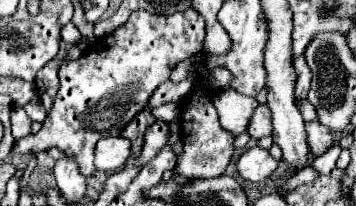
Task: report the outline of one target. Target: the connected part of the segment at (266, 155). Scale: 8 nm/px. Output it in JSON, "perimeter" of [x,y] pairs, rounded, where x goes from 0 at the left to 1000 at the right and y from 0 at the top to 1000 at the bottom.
{"perimeter":[[[713,709],[674,748],[663,806],[669,806],[669,845],[680,864],[691,864],[702,883],[736,883],[764,854],[764,835],[781,806],[781,777],[770,777],[753,728]]]}

